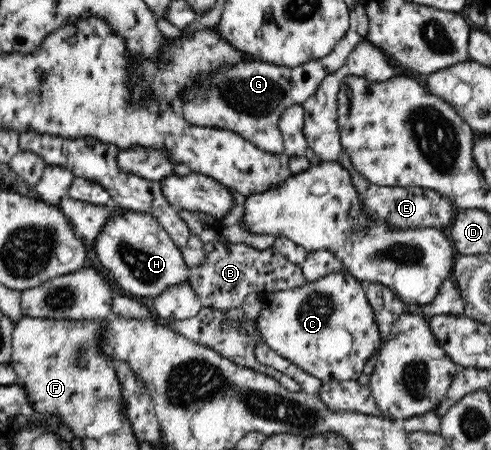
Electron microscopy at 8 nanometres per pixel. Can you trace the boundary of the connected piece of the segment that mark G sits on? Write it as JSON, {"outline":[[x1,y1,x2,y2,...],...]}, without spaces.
{"outline":[[349,29,347,32,348,33,345,35,345,37,343,37,343,40,340,43,337,43,337,46,335,46,335,49,329,55,322,57,317,61,311,60,310,62,304,63,303,65,297,67,279,67,257,60,244,60,239,61,239,63,233,63,233,65,229,65,229,67,221,67,221,69,218,69,217,67,215,71,211,71,210,73,199,73,199,75,195,75,195,81,193,81,193,85,185,87,185,91,181,91,181,93,179,93,178,101,180,101,180,103,177,105,177,107,189,123,196,123,196,125,199,126,217,127,224,130,234,131,263,151,272,154,283,154,284,139,282,136,282,131,279,127,279,118,281,117,281,114,288,107,291,107,292,105,302,105,304,101,307,101,307,99,309,99,309,97,311,97,318,90,318,87,323,81,323,78,327,77,329,74,332,74,334,71,337,71,345,63,345,60,349,57,349,54,353,51,353,49,355,49,355,47,357,47,357,45,359,45,359,43,364,40,361,35,356,33,356,30]]}

